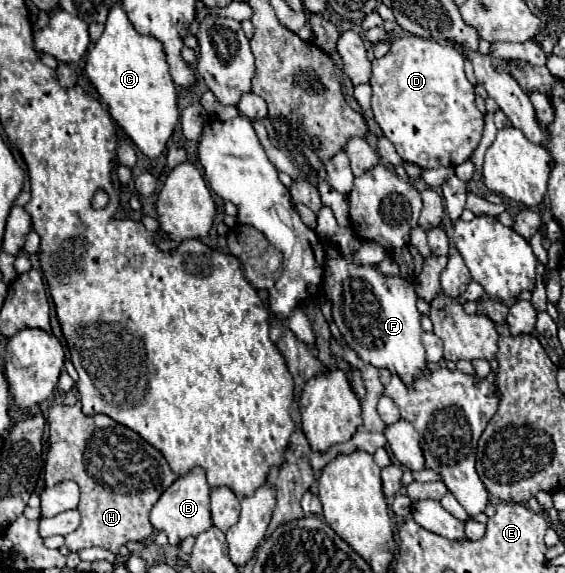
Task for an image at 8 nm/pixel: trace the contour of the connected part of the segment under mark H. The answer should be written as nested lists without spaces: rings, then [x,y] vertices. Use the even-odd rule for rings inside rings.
[[[76,401],[72,407],[56,405],[48,411],[48,459],[46,459],[46,485],[54,487],[60,481],[76,481],[80,487],[80,505],[78,511],[82,515],[80,527],[66,537],[66,547],[70,551],[86,549],[86,547],[102,547],[112,553],[118,553],[122,545],[128,541],[144,541],[154,533],[152,523],[148,521],[148,513],[152,505],[160,499],[160,495],[178,479],[178,475],[168,467],[164,455],[148,445],[138,433],[128,427],[116,423],[108,415],[84,415],[80,403]]]

